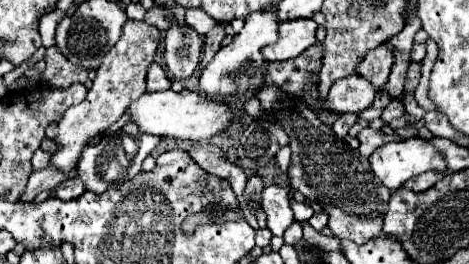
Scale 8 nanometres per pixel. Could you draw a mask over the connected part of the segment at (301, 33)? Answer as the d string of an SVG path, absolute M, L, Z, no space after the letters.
M296 19L280 25L280 41L266 45L262 55L266 61L286 61L298 57L304 49L316 43L318 23L312 19Z

